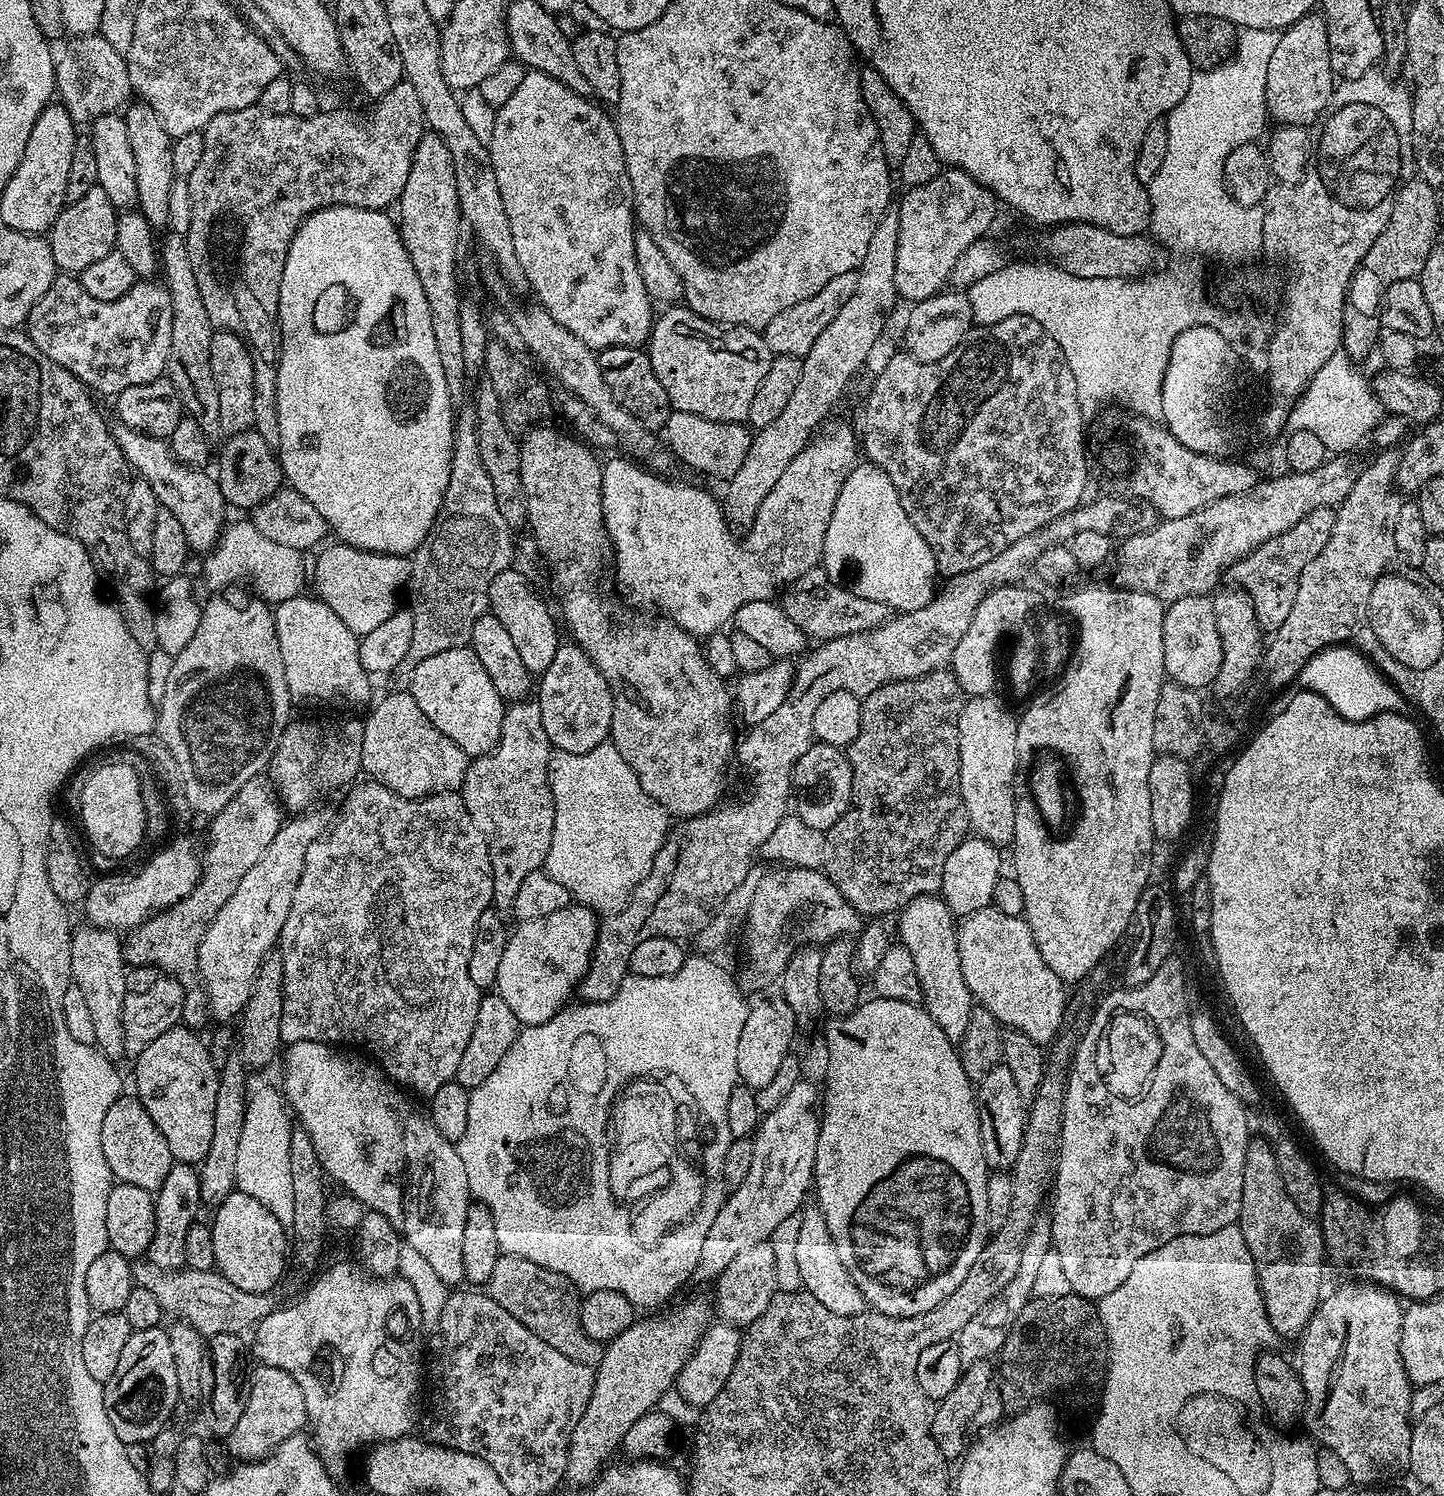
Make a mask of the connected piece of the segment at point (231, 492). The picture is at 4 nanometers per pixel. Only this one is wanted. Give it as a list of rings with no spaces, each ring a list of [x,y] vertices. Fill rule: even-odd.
[[[254,430],[239,432],[225,439],[225,444],[218,448],[220,469],[214,472],[217,483],[222,490],[225,505],[251,510],[262,502],[269,500],[275,492],[280,491],[285,483],[284,471],[280,468],[277,453]]]

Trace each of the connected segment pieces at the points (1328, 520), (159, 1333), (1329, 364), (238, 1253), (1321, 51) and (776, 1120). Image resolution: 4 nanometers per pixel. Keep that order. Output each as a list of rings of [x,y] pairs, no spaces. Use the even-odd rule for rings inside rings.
[[[1336,508],[1310,510],[1302,522],[1290,526],[1290,530],[1278,534],[1276,538],[1262,542],[1262,546],[1243,556],[1227,570],[1227,579],[1232,579],[1229,581],[1245,592],[1250,602],[1254,602],[1254,614],[1265,633],[1275,634],[1282,622],[1286,622],[1290,606],[1294,606],[1294,598],[1298,594],[1302,570],[1306,570],[1306,566],[1322,554],[1322,546],[1326,546],[1326,542],[1330,542],[1330,534],[1334,534],[1335,521]]]
[[[163,1327],[150,1330],[132,1331],[130,1342],[122,1350],[122,1358],[114,1370],[114,1378],[110,1378],[104,1385],[104,1405],[106,1406],[106,1418],[110,1418],[110,1426],[114,1426],[114,1434],[126,1445],[147,1445],[163,1428],[169,1427],[172,1411],[176,1404],[181,1403],[178,1390],[178,1377],[174,1371],[174,1349],[170,1346],[170,1338]]]
[[[1341,350],[1334,354],[1314,374],[1314,378],[1306,386],[1306,390],[1292,405],[1292,413],[1288,416],[1288,428],[1293,432],[1310,430],[1326,446],[1329,453],[1348,454],[1355,444],[1367,441],[1372,431],[1383,420],[1386,413],[1384,403],[1375,391],[1356,373],[1357,365],[1353,363],[1347,352]]]
[[[233,1190],[228,1197],[226,1197],[221,1204],[215,1205],[214,1212],[216,1217],[210,1220],[210,1227],[214,1234],[214,1258],[216,1259],[216,1268],[219,1273],[225,1276],[230,1282],[234,1283],[241,1290],[250,1292],[271,1293],[275,1284],[279,1282],[280,1275],[284,1272],[284,1255],[287,1257],[290,1252],[290,1240],[286,1235],[285,1225],[278,1222],[278,1218],[274,1218],[274,1214],[270,1214],[270,1210],[266,1210],[266,1206],[262,1206],[262,1202],[258,1202],[258,1198],[250,1198],[250,1194]]]
[[[1309,14],[1280,32],[1278,46],[1266,66],[1268,115],[1281,125],[1312,126],[1328,109],[1334,91],[1334,73],[1328,53],[1328,31],[1323,15]]]
[[[802,1078],[782,1098],[779,1106],[774,1106],[774,1110],[763,1113],[759,1128],[754,1133],[752,1145],[754,1146],[754,1159],[750,1161],[750,1171],[746,1173],[746,1178],[735,1185],[727,1193],[724,1204],[718,1210],[718,1218],[710,1225],[710,1230],[706,1233],[706,1243],[702,1246],[702,1254],[698,1257],[698,1264],[691,1274],[691,1279],[708,1280],[714,1282],[734,1262],[737,1254],[742,1254],[749,1246],[758,1246],[771,1241],[774,1230],[786,1218],[797,1215],[805,1203],[804,1195],[809,1195],[810,1189],[814,1184],[814,1173],[816,1170],[816,1151],[818,1150],[818,1134],[820,1133],[820,1113],[822,1111],[822,1092],[808,1081]]]

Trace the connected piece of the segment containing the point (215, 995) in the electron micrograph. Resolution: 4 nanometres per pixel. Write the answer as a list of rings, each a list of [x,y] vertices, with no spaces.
[[[300,814],[289,819],[289,824],[281,823],[274,842],[266,846],[266,854],[238,882],[238,890],[230,894],[202,938],[198,948],[202,989],[208,995],[207,1011],[220,1022],[235,1021],[243,1012],[262,958],[277,947],[290,902],[294,902],[294,890],[302,878],[306,850],[326,831],[323,818],[312,815],[316,814]]]

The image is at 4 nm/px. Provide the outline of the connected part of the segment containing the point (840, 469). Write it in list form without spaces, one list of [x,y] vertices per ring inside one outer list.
[[[832,428],[823,432],[813,436],[802,454],[786,466],[774,490],[770,490],[762,506],[758,506],[752,527],[745,535],[748,537],[741,544],[732,537],[733,529],[721,501],[717,497],[715,500],[706,489],[663,480],[628,460],[605,459],[602,464],[604,531],[608,533],[614,553],[616,580],[620,583],[621,594],[632,604],[661,608],[664,611],[661,613],[683,632],[707,638],[713,632],[721,631],[724,623],[735,617],[738,606],[773,599],[781,590],[802,578],[802,574],[817,567],[824,559],[826,526],[830,526],[834,502],[838,502],[842,482],[846,482],[858,463],[858,436],[853,429],[851,432],[848,428]]]

